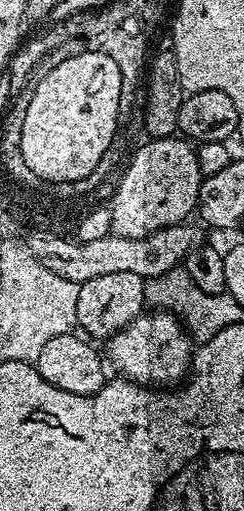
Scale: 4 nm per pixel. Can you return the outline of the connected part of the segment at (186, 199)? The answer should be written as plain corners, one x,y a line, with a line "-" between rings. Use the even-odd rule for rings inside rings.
150,138
145,142
147,144
138,153
135,151
129,157
129,163
122,173
122,180
119,181
112,203
109,205
112,214
110,230
115,236
142,238
161,228
181,224
187,219
186,215
189,212
191,215
198,206
198,191
203,176
197,164
195,149
182,138

